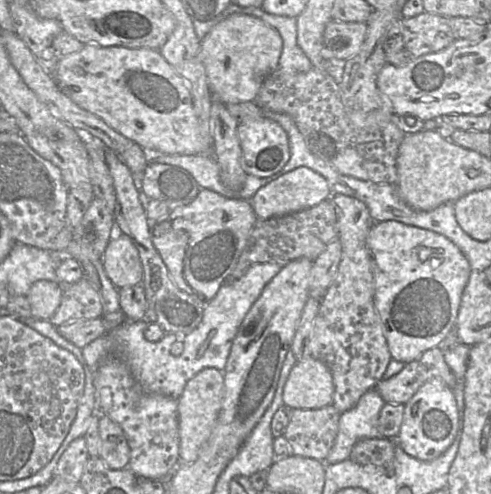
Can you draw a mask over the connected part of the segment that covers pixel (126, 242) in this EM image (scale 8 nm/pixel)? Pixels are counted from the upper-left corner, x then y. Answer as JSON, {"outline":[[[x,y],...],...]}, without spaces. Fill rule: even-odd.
{"outline":[[[123,233],[109,242],[103,255],[103,265],[107,277],[118,289],[143,281],[138,249],[131,238]]]}

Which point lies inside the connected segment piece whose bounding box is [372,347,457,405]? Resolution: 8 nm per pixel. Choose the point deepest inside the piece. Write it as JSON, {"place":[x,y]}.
{"place":[399,389]}

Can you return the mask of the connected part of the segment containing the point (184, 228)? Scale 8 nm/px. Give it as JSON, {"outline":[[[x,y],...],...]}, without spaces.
{"outline":[[[202,188],[193,201],[171,208],[167,216],[152,222],[151,238],[176,286],[188,294],[197,296],[206,304],[214,298],[221,285],[230,277],[257,221],[250,201],[230,199]]]}

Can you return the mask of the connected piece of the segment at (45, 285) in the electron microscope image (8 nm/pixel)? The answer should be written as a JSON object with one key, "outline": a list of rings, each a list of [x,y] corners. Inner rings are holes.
{"outline":[[[39,280],[33,283],[28,293],[32,316],[36,319],[51,319],[58,309],[63,287],[58,282]]]}

